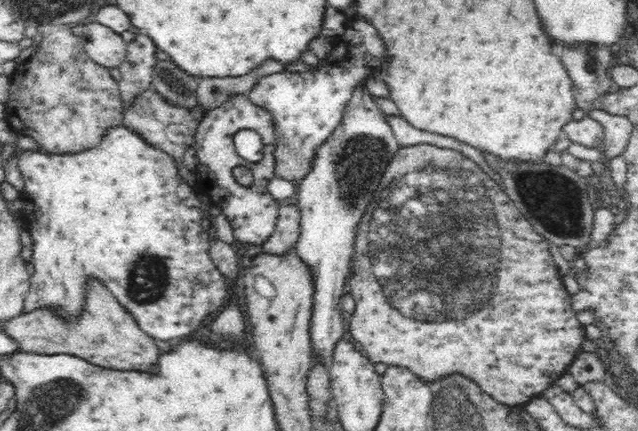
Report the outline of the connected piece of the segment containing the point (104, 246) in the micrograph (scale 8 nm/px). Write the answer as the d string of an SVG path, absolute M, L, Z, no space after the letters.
M121 125L109 128L97 146L83 149L78 153L49 155L39 151L23 151L18 156L18 168L24 180L24 188L21 192L22 209L27 218L33 216L33 220L35 220L35 222L26 224L33 242L32 259L30 260L33 263L33 274L30 275L31 286L25 297L23 313L53 306L69 318L77 316L81 306L83 306L83 292L85 292L85 280L87 278L99 278L109 288L109 292L113 292L113 296L137 318L139 326L147 334L151 334L153 338L159 338L159 340L187 336L189 332L197 330L199 324L203 320L207 320L208 316L216 316L219 310L223 308L230 296L231 282L229 279L226 282L226 277L222 275L221 270L218 270L210 258L209 244L212 232L206 224L209 213L199 200L198 190L187 185L183 177L179 175L177 161L169 156L169 153L149 145L139 134Z

